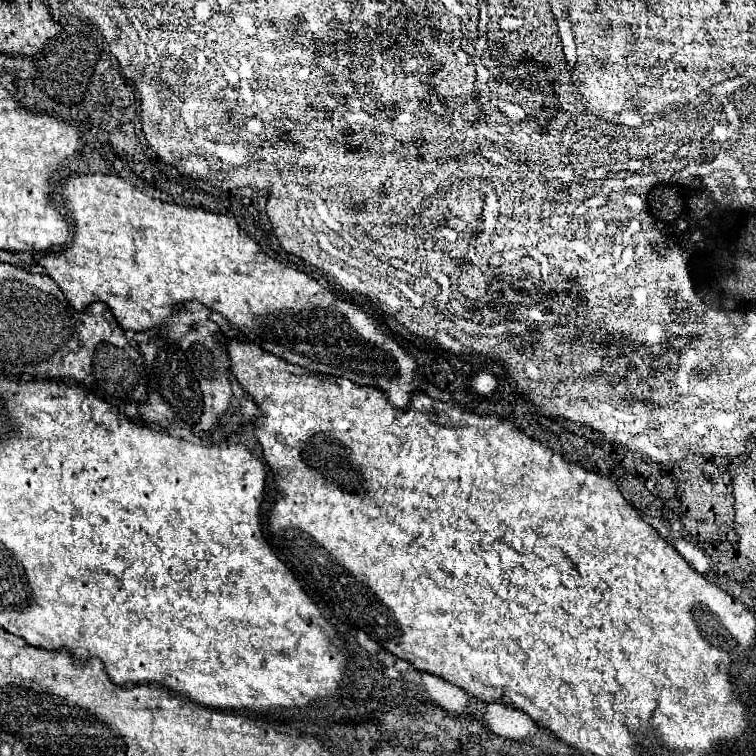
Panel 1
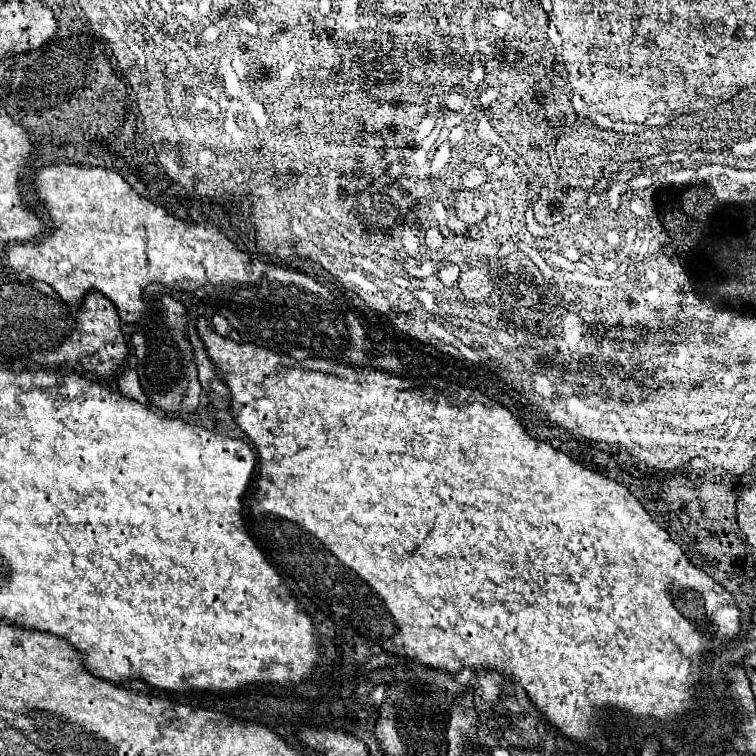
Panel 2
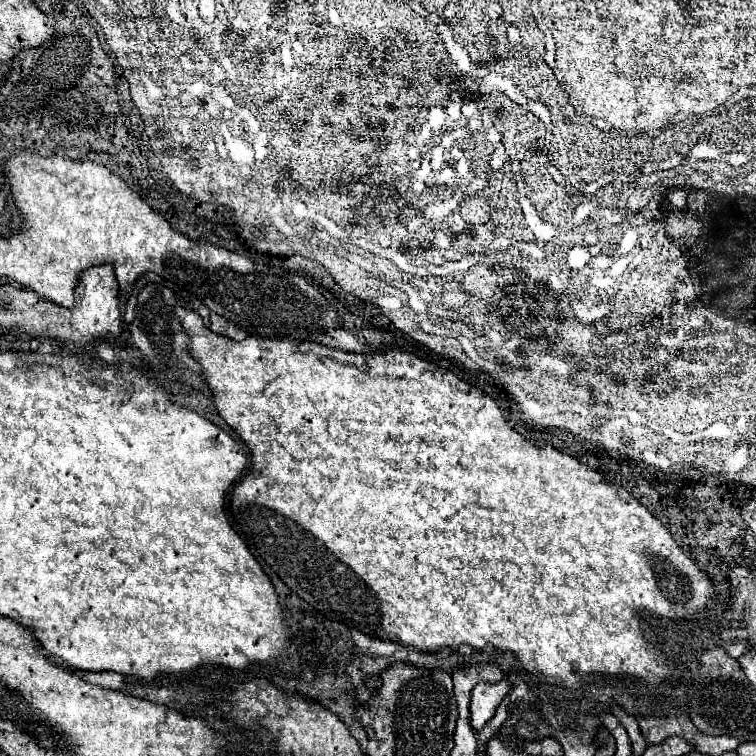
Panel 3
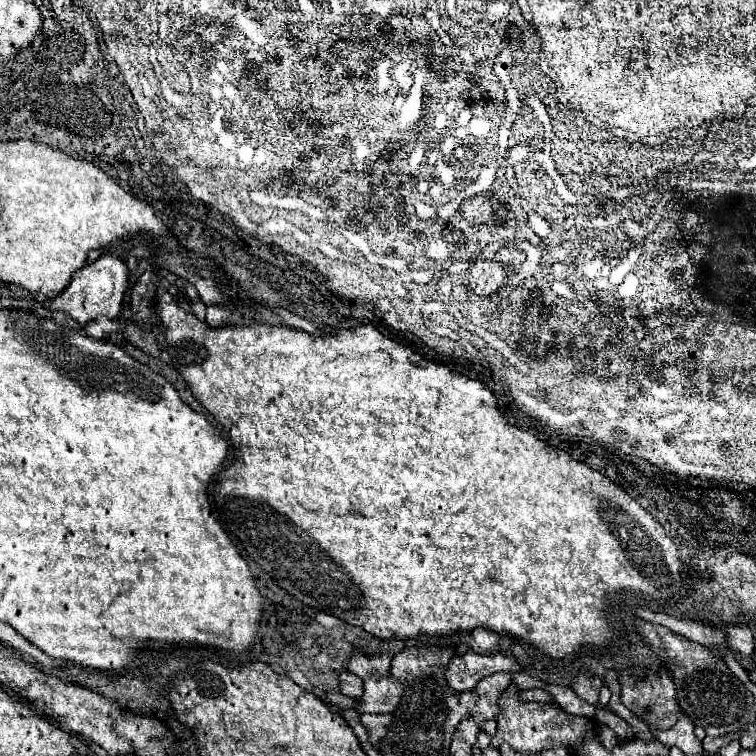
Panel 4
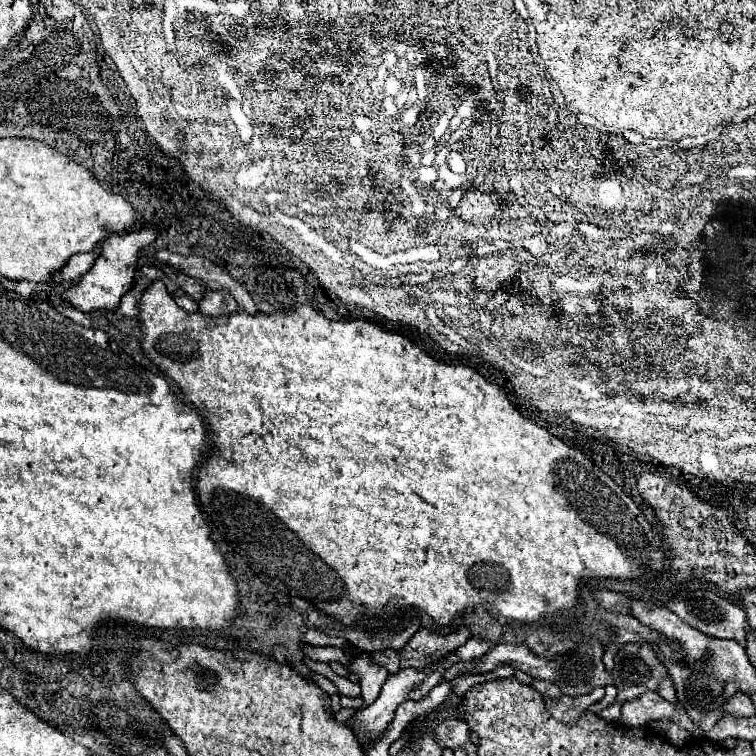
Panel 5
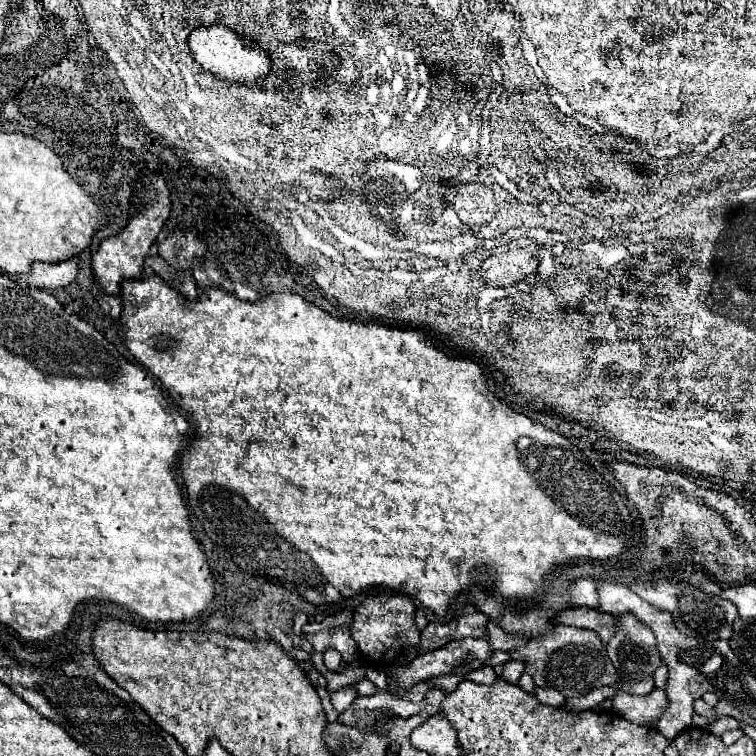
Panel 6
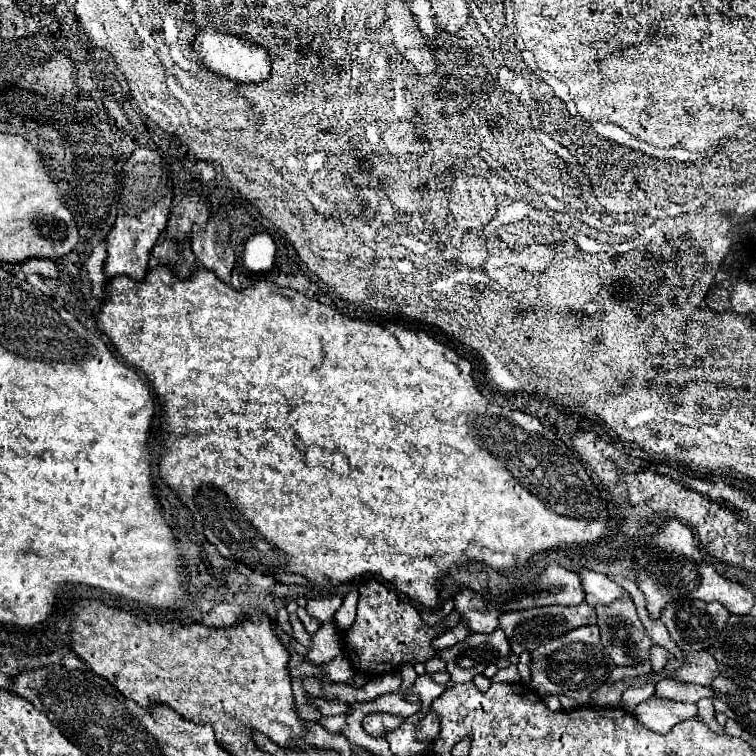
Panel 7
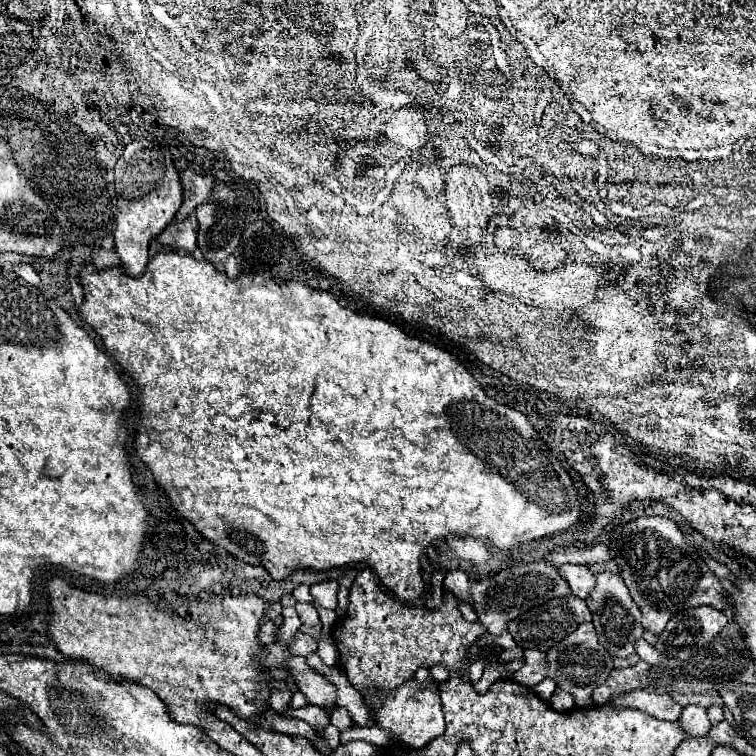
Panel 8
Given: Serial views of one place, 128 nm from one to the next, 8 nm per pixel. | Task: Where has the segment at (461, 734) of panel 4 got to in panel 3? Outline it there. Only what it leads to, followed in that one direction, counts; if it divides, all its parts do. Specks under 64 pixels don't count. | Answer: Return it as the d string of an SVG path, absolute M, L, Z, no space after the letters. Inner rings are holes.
M506 680L502 682L480 682L472 690L472 704L470 704L470 718L474 732L480 732L482 726L494 716L498 704L504 700L504 696L510 692L510 684Z

